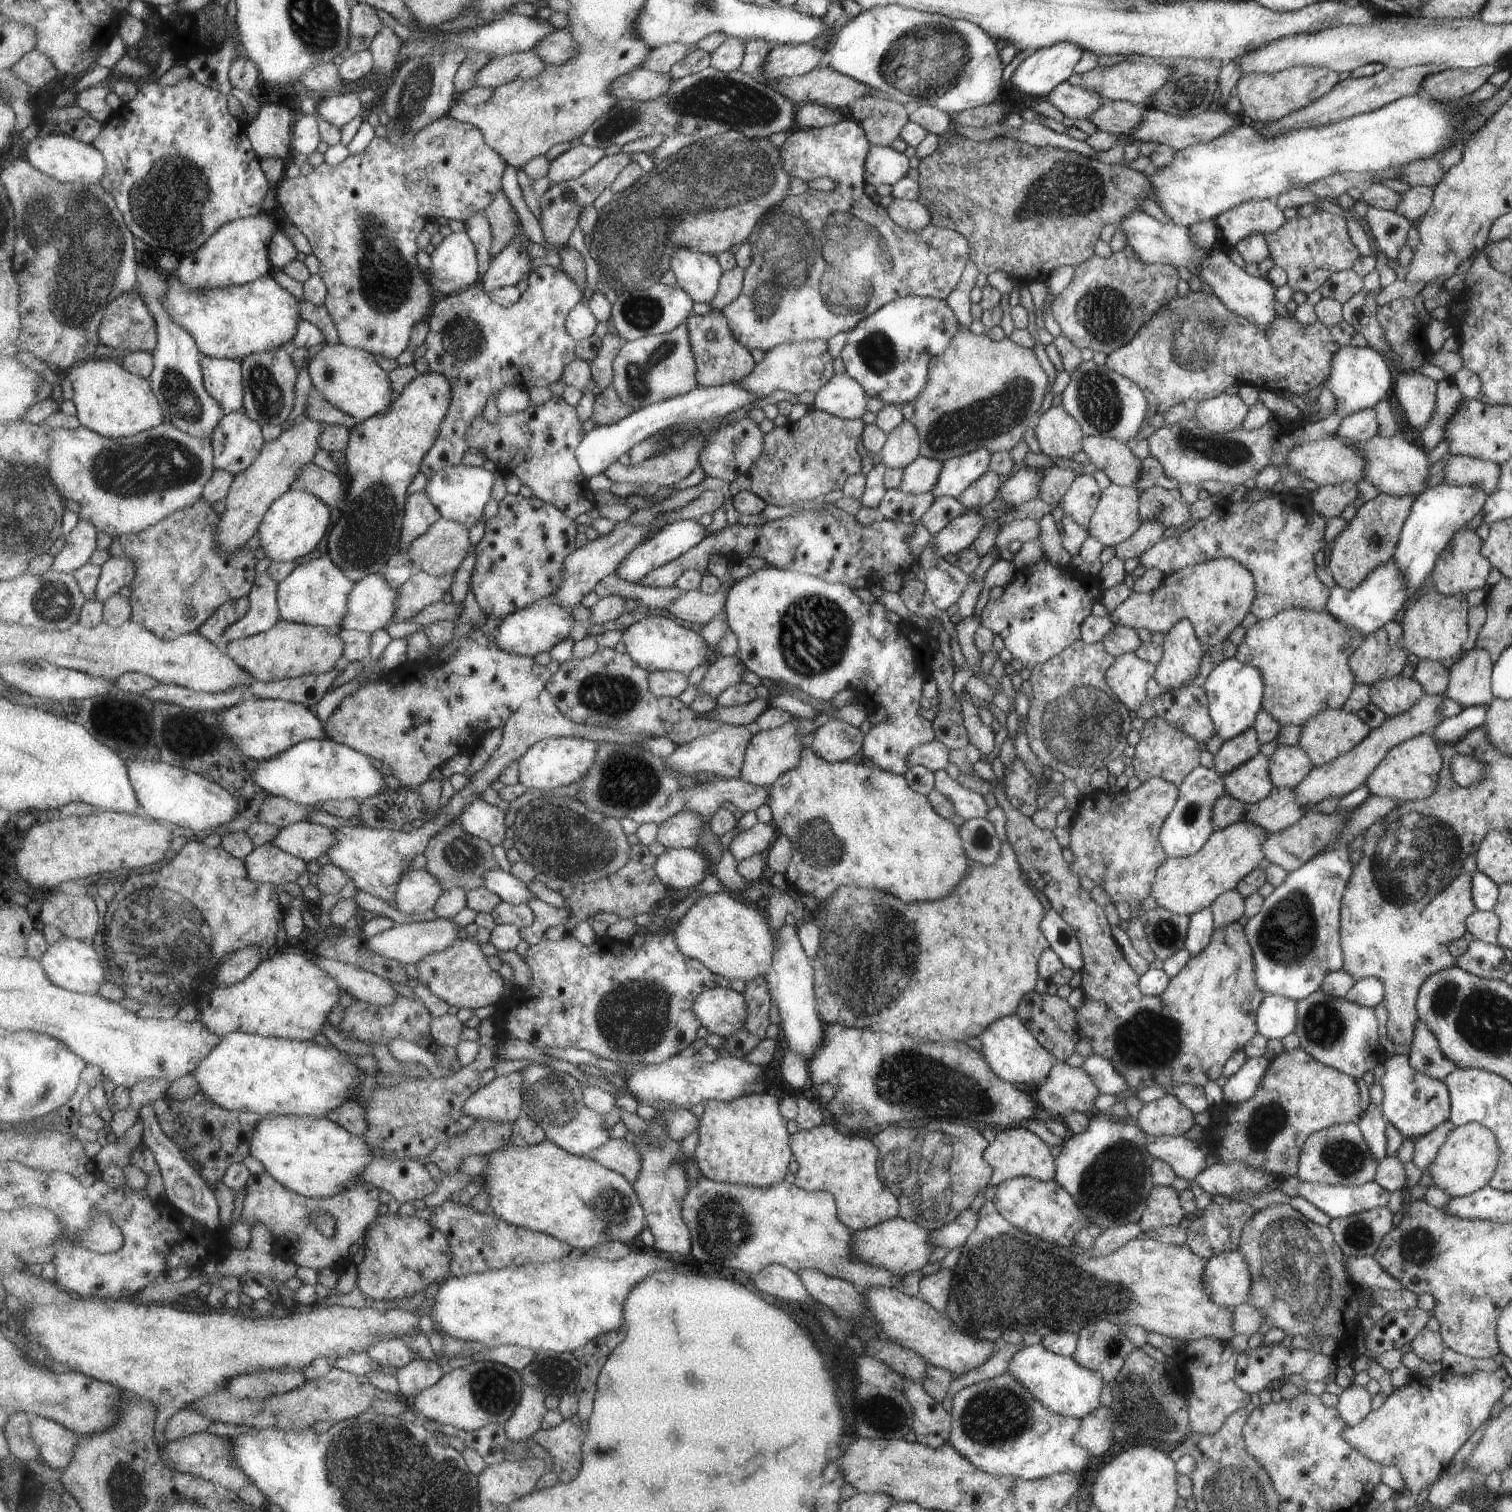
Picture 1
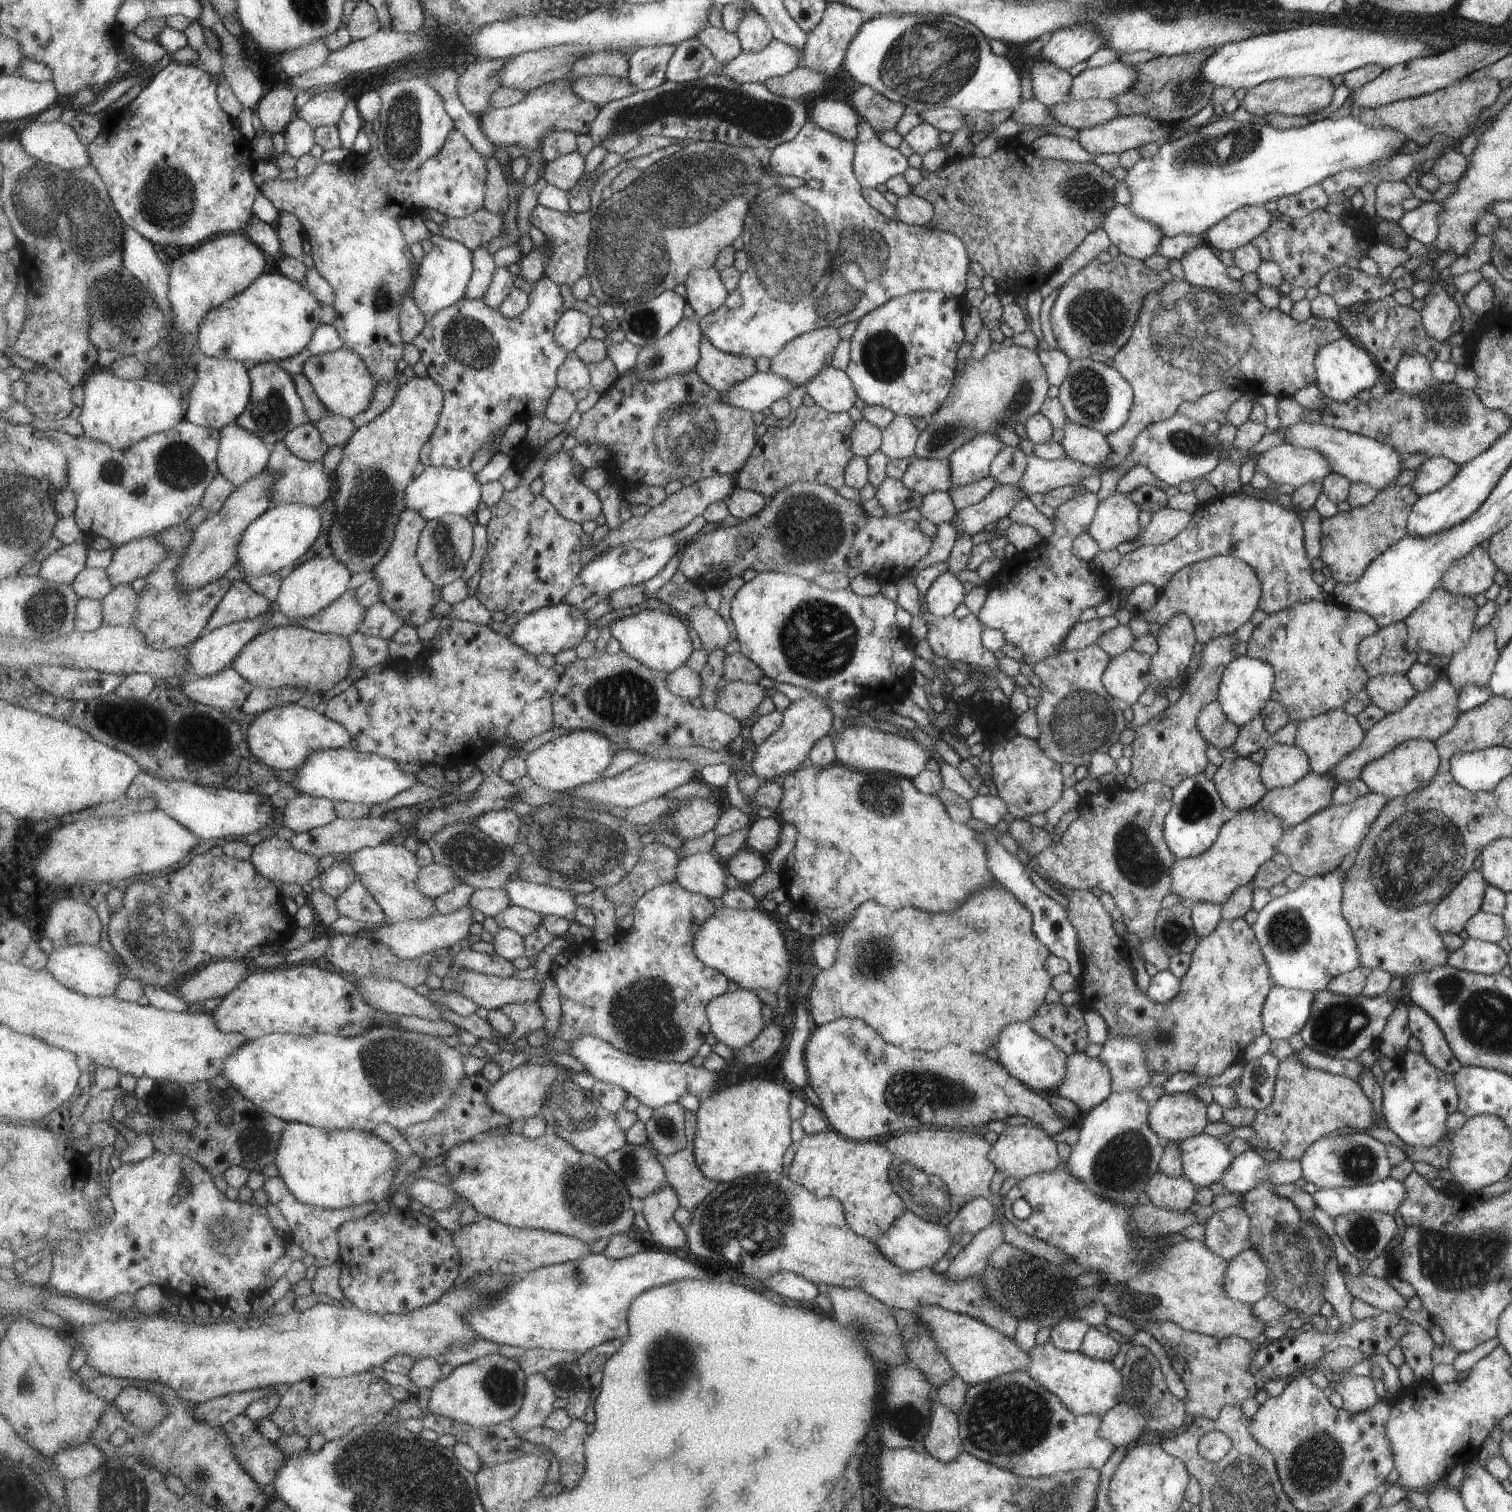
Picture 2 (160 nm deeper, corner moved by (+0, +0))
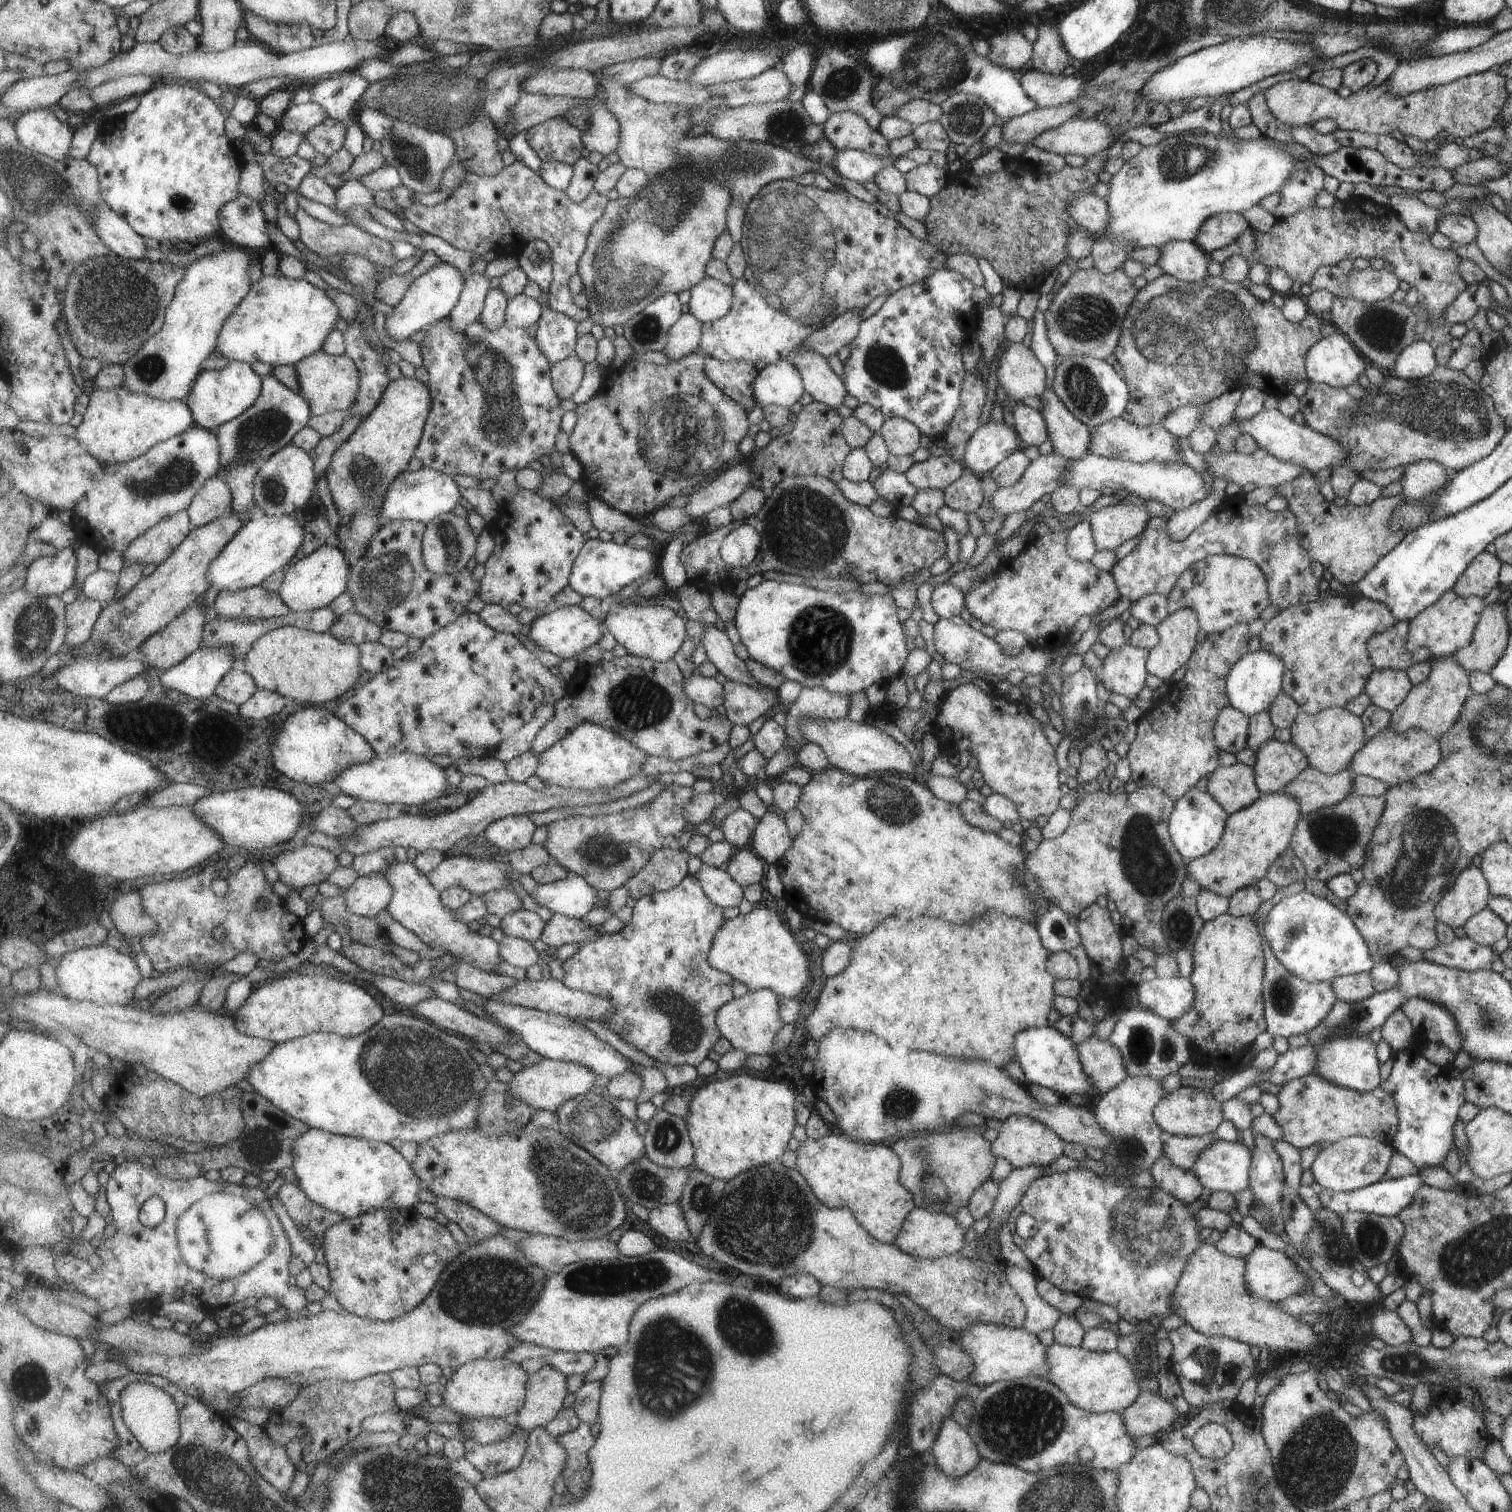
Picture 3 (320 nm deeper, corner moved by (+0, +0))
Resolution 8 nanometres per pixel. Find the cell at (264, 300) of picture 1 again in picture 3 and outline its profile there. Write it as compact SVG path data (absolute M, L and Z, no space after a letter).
M280 273L273 276L263 276L252 283L250 294L243 298L237 310L227 318L214 352L225 356L229 361L242 361L249 365L257 361L269 363L272 366L296 366L303 358L322 351L323 344L335 329L339 318L339 306L327 296L325 290L305 282L303 279L288 278Z

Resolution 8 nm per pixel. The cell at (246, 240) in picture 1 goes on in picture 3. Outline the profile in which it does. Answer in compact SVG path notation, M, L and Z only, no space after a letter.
M233 244L227 250L205 255L186 266L187 274L179 282L173 303L167 310L166 322L162 330L159 330L159 333L155 334L150 341L145 342L139 353L124 365L127 376L125 376L123 388L129 388L131 392L141 392L159 400L186 400L195 385L195 380L202 373L203 362L206 362L217 348L217 338L227 318L237 310L243 298L250 294L252 283L249 268L253 261L244 247Z

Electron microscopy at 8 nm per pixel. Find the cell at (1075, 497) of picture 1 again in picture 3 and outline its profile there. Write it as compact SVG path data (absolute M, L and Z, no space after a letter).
M1069 528L1058 532L1047 532L1045 536L1032 537L1025 549L1015 558L1004 560L998 569L987 574L977 586L965 592L965 604L971 617L991 626L996 631L1011 630L1021 632L1027 638L1030 647L1038 647L1043 651L1053 651L1068 642L1069 632L1075 622L1083 616L1091 616L1103 612L1120 597L1116 582L1109 571L1095 568L1091 562L1077 561L1067 555L1065 543Z

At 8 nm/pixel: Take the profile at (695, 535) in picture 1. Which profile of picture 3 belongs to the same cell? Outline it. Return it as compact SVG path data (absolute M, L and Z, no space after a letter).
M588 539L571 574L572 588L583 597L595 597L603 600L610 594L617 594L633 581L641 580L643 576L653 576L658 572L661 554L651 548L633 548L627 544L618 544L611 540L603 542L599 539Z

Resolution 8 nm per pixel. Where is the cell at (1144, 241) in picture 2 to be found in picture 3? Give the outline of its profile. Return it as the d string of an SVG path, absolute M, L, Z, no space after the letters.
M1075 194L1067 206L1068 218L1077 222L1079 227L1085 228L1093 237L1101 236L1107 230L1111 220L1111 210L1107 202L1095 194Z

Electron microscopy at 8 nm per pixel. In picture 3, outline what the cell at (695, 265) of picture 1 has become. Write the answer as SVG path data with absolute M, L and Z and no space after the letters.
M707 276L690 291L692 294L689 303L690 313L699 318L702 324L723 318L733 306L734 288L721 280Z

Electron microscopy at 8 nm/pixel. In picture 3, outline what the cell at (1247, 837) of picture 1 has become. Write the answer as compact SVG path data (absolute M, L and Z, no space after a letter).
M1281 791L1261 794L1257 801L1229 814L1218 845L1209 853L1188 861L1187 877L1201 889L1229 898L1239 889L1254 885L1266 876L1267 869L1289 846L1299 820L1300 806L1295 797Z

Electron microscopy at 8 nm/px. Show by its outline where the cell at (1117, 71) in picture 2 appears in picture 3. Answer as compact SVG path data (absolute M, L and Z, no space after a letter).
M1033 69L1024 72L1019 78L1022 90L1036 107L1055 107L1071 103L1071 100L1081 96L1081 90L1087 82L1089 81L1074 73L1051 76Z

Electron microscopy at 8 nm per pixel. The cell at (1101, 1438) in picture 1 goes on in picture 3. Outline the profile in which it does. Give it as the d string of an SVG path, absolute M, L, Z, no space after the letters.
M1142 1391L1133 1404L1119 1412L1131 1440L1139 1436L1160 1435L1177 1418L1177 1410L1159 1393Z

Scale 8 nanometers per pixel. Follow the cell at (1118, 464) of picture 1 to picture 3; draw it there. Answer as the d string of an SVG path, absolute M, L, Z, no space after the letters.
M1043 390L1041 400L1041 416L1045 420L1048 440L1051 440L1052 453L1067 459L1079 459L1087 454L1091 444L1091 430L1075 419L1053 390Z

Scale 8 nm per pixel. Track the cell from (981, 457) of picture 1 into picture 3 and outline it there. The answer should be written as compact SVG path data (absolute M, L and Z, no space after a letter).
M989 420L980 425L963 444L960 465L969 473L986 477L993 466L1015 450L1018 450L1016 432L1003 421Z

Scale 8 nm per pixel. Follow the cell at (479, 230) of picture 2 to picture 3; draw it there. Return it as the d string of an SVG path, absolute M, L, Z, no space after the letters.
M517 160L497 176L471 173L469 178L465 178L463 186L444 202L431 207L415 202L403 214L419 233L441 237L449 245L471 251L479 258L510 255L513 238L521 242L521 250L533 240L544 241L552 250L554 268L549 291L550 308L575 318L579 323L591 322L591 310L579 308L573 302L569 280L579 272L595 222L606 213L610 202L609 190L616 189L619 178L625 172L626 167L620 162L608 166L599 174L589 198L577 204L567 196L566 191L552 188L540 173L535 173L527 164Z

